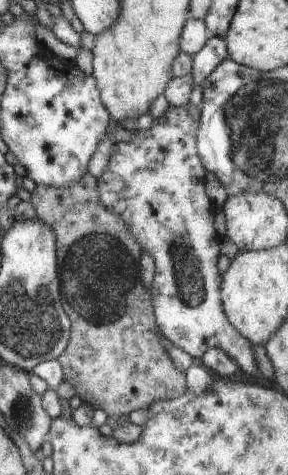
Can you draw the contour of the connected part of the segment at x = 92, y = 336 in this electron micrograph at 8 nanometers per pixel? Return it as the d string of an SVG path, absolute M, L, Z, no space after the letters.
M88 172L85 173L76 183L70 187L57 188L46 187L45 185L36 185L35 190L31 193L31 204L36 210L37 219L50 226L56 236L56 259L57 259L57 276L60 282L60 295L63 310L67 313L70 320L70 337L69 344L65 350L56 358L61 365L64 378L73 386L76 395L82 399L82 402L90 404L93 409L100 408L118 421L127 419L127 416L133 411L149 409L153 403L162 400L171 400L180 397L188 391L186 387L186 373L179 371L171 361L171 357L166 349L166 344L162 340L156 325L156 318L153 314L152 294L150 289L144 285L140 270L140 258L142 248L137 239L128 230L124 217L115 214L115 211L109 210L100 201L99 189L96 178Z

